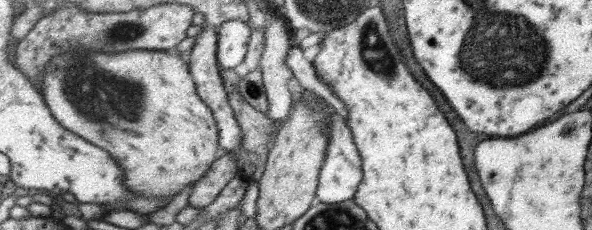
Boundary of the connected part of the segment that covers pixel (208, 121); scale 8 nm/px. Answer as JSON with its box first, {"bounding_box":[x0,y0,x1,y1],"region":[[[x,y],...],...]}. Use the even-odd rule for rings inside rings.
{"bounding_box":[39,49,223,199],"region":[[[70,49],[51,59],[39,90],[61,126],[112,152],[126,170],[128,189],[137,196],[149,199],[176,196],[189,184],[194,187],[196,182],[203,180],[208,169],[221,156],[223,147],[220,146],[216,116],[200,98],[189,63],[172,50],[138,49],[108,53]]]}

